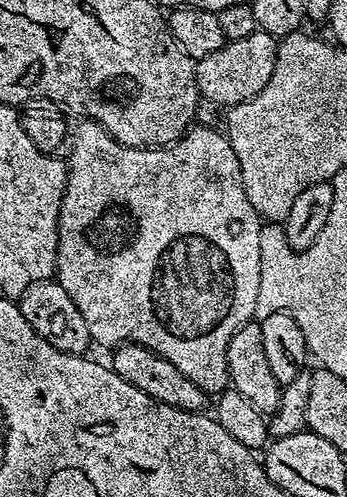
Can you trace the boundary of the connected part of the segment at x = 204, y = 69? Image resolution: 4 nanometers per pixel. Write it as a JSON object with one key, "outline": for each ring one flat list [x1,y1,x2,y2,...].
{"outline":[[256,30,245,38,228,40,213,54,195,61,195,81,200,97,211,104,223,104,224,109,253,98,253,94,265,88,265,82,273,78,275,65,276,37]]}

